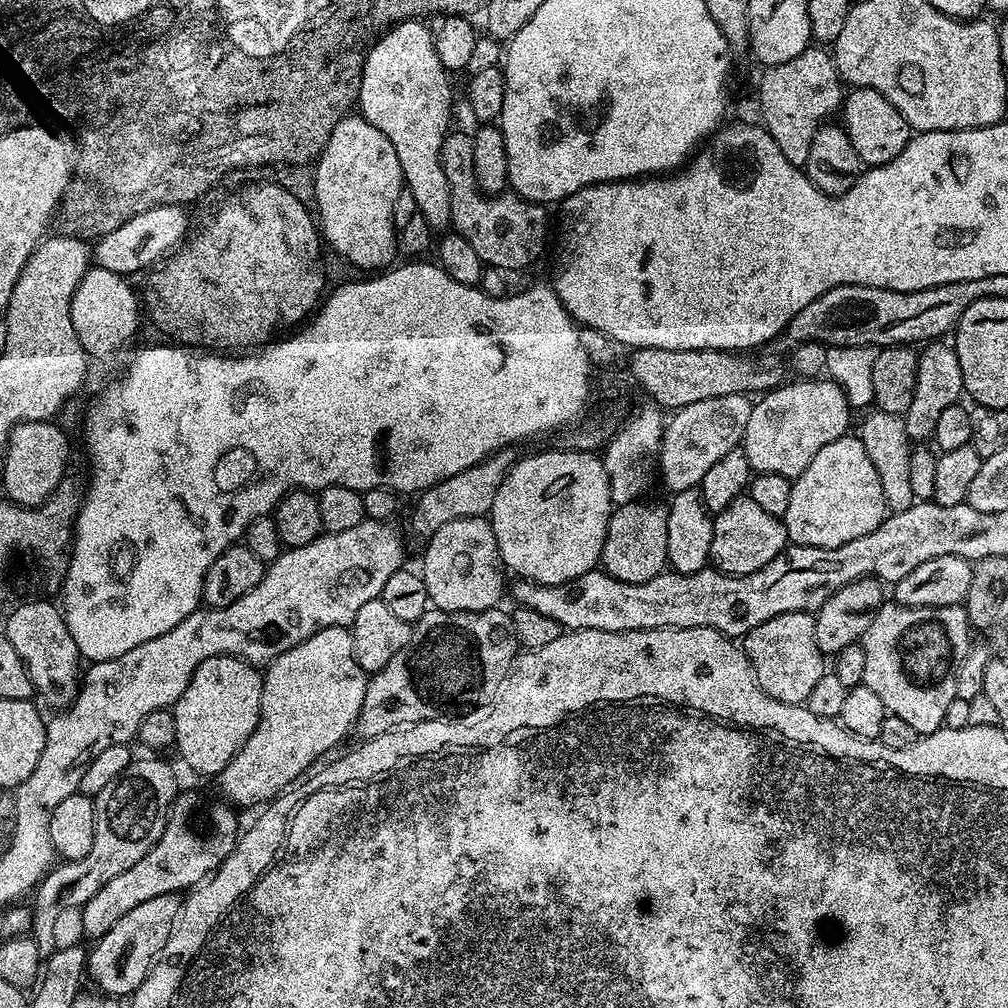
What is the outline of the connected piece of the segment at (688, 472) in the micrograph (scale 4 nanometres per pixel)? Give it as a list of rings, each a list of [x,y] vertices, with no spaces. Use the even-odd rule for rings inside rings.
[[[725,394],[722,398],[705,398],[702,402],[690,402],[690,406],[675,409],[670,419],[665,423],[664,436],[661,439],[660,455],[658,461],[659,479],[664,479],[664,484],[669,488],[669,493],[675,494],[687,488],[696,488],[700,479],[730,450],[741,447],[746,434],[746,422],[750,422],[750,410],[753,401],[742,394]]]

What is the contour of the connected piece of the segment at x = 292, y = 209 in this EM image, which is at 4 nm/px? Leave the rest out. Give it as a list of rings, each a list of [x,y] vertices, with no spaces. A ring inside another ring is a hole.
[[[280,182],[268,183],[272,184],[246,185],[233,200],[228,200],[221,206],[220,213],[218,213],[192,241],[189,239],[183,246],[177,247],[163,263],[153,267],[151,271],[147,273],[147,276],[149,275],[148,285],[144,288],[144,296],[142,292],[142,304],[143,307],[144,304],[148,307],[148,316],[156,323],[157,330],[165,332],[165,334],[168,335],[165,337],[167,337],[169,341],[175,342],[180,346],[195,346],[200,350],[215,350],[220,354],[227,353],[229,350],[255,350],[269,343],[277,334],[283,333],[285,330],[307,321],[309,317],[313,315],[317,305],[321,303],[322,297],[325,295],[324,264],[320,261],[322,236],[318,231],[317,221],[314,219],[313,213],[311,216],[303,202],[288,189],[291,187],[285,186]]]

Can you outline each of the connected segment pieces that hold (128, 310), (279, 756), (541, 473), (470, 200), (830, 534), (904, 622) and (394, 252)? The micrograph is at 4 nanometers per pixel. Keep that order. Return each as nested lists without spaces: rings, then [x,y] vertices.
[[[89,267],[88,273],[82,278],[82,282],[77,286],[76,293],[72,299],[72,321],[74,330],[78,334],[78,342],[82,342],[84,351],[89,357],[108,356],[111,352],[116,352],[132,335],[136,332],[136,304],[138,308],[138,296],[132,293],[129,281],[105,268]]]
[[[348,628],[318,630],[318,634],[298,642],[286,654],[278,654],[262,672],[258,726],[220,772],[219,795],[240,810],[255,804],[264,806],[285,795],[315,760],[323,761],[323,756],[355,729],[362,698],[366,698],[368,677],[369,673],[358,666],[358,658],[354,658],[354,642]]]
[[[555,451],[536,452],[533,456],[525,455],[517,460],[498,486],[490,513],[494,538],[505,569],[511,575],[513,572],[513,577],[532,580],[536,584],[565,584],[593,571],[600,564],[606,530],[614,511],[610,478],[603,459],[595,451]]]
[[[453,131],[444,139],[442,170],[446,170],[446,182],[450,182],[451,227],[474,246],[485,265],[501,270],[528,268],[543,254],[544,243],[548,240],[545,205],[524,200],[511,190],[505,190],[499,196],[485,196],[474,178],[472,138],[467,131]]]
[[[849,434],[830,442],[830,446],[822,446],[810,458],[810,466],[792,480],[790,506],[786,506],[782,519],[791,543],[833,548],[870,534],[870,530],[884,521],[885,515],[878,470],[874,470],[874,462],[870,462],[870,454],[866,454],[859,435]]]
[[[885,602],[863,638],[866,654],[864,684],[882,698],[885,713],[906,721],[920,736],[944,727],[946,709],[956,697],[958,666],[970,643],[968,611],[959,604],[919,608]]]
[[[359,114],[350,115],[332,138],[314,188],[320,210],[318,222],[327,247],[329,244],[356,268],[387,269],[393,263],[391,260],[398,256],[394,202],[404,188],[404,175],[398,154],[394,154],[394,146],[390,146],[382,130],[370,126]]]

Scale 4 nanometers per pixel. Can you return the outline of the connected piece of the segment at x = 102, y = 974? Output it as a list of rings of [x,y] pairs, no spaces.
[[[175,892],[170,894],[158,894],[158,898],[150,898],[150,902],[142,902],[122,914],[106,934],[102,934],[95,941],[96,944],[86,956],[86,976],[97,984],[103,995],[115,998],[128,998],[142,986],[142,982],[148,977],[152,965],[156,963],[163,952],[168,936],[172,932],[172,926],[180,916],[182,900]]]

